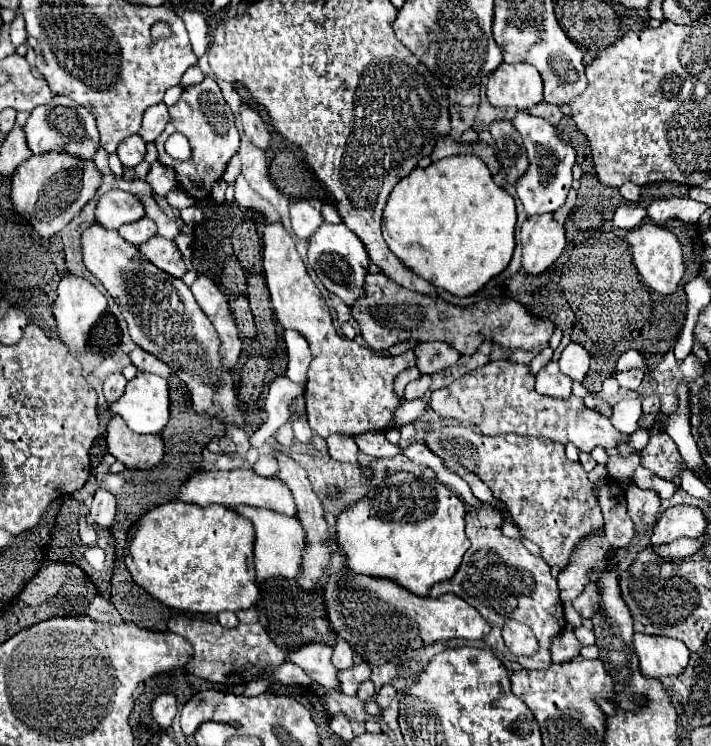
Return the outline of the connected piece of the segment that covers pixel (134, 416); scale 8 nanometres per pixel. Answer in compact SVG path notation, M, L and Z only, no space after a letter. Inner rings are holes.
M138 373L110 409L136 433L160 433L170 421L168 383L154 373Z

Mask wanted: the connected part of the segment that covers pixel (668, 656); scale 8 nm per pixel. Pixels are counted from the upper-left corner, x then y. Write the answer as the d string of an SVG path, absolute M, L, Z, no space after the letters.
M634 633L634 651L640 661L640 671L646 677L666 677L666 675L680 675L682 669L688 665L688 647L670 637L658 635L642 635Z

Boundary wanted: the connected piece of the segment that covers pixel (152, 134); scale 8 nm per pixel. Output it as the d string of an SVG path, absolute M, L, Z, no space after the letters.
M158 103L154 107L148 107L144 111L144 119L142 119L142 129L140 129L140 137L148 143L154 141L166 127L168 123L168 107L164 103Z

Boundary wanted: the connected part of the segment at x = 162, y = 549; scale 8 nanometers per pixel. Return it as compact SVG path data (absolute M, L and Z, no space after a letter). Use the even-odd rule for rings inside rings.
M172 501L148 511L130 531L126 539L126 567L142 589L150 593L162 605L192 613L222 613L222 611L242 611L254 607L260 599L260 587L256 583L254 573L254 529L248 519L238 515L236 511L222 505L190 505L182 501Z

